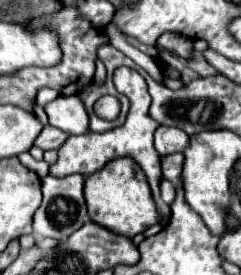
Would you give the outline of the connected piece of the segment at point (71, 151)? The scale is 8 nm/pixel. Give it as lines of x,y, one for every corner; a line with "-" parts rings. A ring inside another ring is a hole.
121,66
115,70
113,76
115,88
125,94
131,100
131,110
127,114
127,120
123,126
117,126
115,130
107,130
101,134
87,132
81,136
69,136
67,142
59,148
59,160
51,166
53,176
69,176
69,174
93,174
101,170
109,160
119,158
119,156
131,156
139,166
143,168
149,186
153,190
153,196
159,198
159,182
161,182
161,154
153,148
153,132
159,126
151,116
149,116
149,94
147,94
147,84
145,80
131,68

